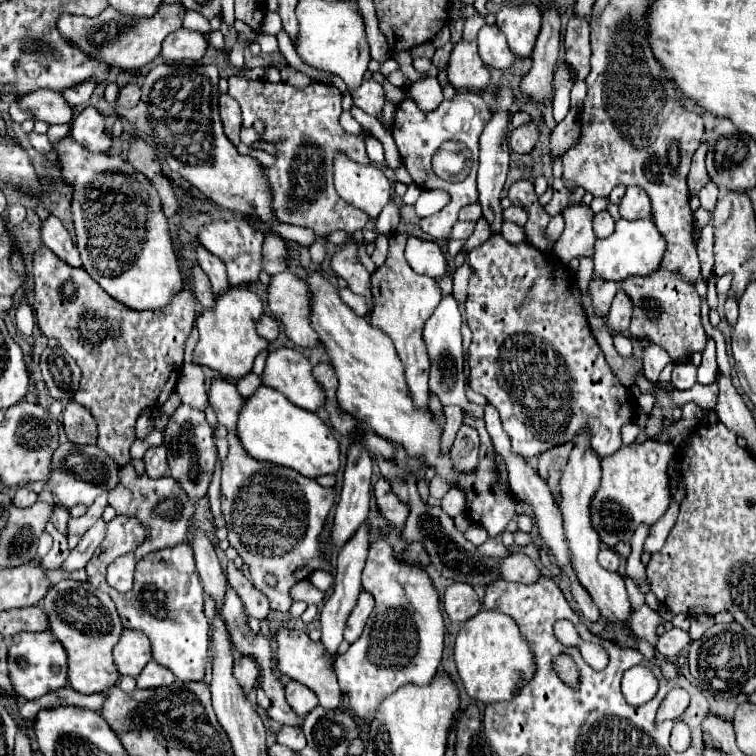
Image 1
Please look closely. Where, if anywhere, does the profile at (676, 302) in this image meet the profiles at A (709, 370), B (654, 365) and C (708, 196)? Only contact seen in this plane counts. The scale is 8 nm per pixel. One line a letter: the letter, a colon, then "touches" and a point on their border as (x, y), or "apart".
A: touches (704, 344)
B: touches (664, 349)
C: apart

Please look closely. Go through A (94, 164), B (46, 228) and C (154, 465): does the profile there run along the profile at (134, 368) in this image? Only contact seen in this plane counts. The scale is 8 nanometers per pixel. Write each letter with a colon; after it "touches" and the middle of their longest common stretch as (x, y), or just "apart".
A: touches (121, 302)
B: touches (60, 258)
C: touches (143, 465)

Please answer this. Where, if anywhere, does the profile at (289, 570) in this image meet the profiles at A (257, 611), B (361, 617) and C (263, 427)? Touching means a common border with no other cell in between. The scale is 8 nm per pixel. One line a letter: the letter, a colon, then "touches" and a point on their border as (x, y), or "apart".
A: touches (260, 591)
B: apart
C: touches (260, 460)

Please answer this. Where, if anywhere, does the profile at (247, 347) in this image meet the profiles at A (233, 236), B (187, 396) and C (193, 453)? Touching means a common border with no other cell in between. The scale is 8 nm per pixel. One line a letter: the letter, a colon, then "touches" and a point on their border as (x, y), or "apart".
A: touches (238, 286)
B: touches (193, 349)
C: apart

